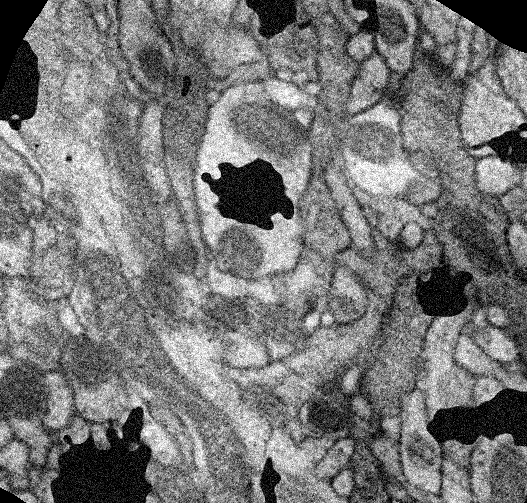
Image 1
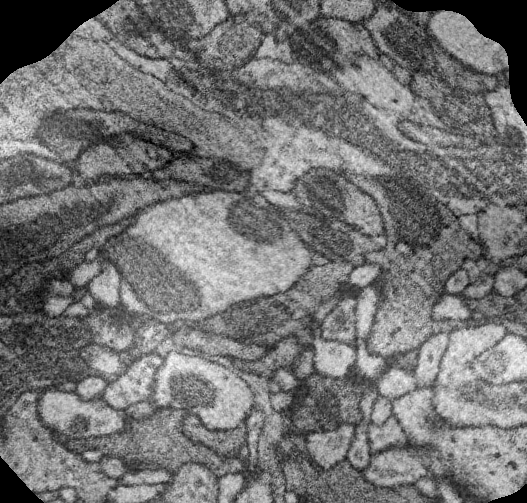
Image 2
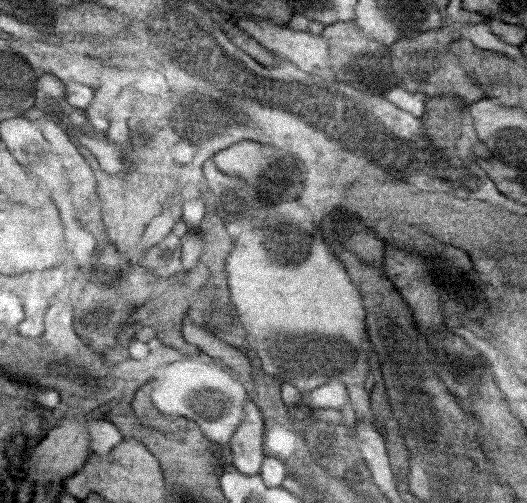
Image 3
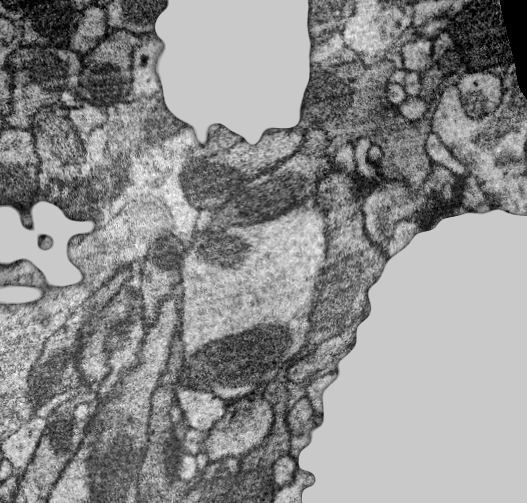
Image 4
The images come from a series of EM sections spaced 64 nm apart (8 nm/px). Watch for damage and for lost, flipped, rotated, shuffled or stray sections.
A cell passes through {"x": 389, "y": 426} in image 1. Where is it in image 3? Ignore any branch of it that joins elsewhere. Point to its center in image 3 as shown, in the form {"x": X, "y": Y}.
{"x": 82, "y": 185}

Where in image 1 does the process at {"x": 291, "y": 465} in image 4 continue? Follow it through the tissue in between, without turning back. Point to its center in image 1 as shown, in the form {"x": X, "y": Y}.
{"x": 359, "y": 46}

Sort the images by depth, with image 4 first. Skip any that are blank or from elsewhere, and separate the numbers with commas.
4, 2, 3, 1

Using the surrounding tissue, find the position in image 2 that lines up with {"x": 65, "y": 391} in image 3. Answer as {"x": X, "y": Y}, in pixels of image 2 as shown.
{"x": 288, "y": 482}

